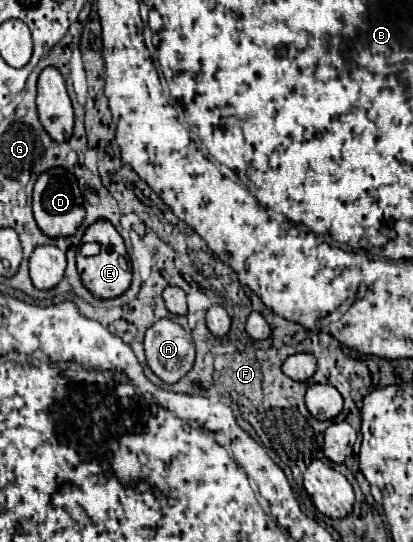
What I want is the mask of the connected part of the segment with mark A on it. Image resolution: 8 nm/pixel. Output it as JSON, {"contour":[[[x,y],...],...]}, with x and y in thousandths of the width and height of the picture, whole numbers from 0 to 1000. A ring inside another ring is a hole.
{"contour":[[[380,590],[351,613],[351,653],[361,679],[400,705],[424,708],[443,697],[472,664],[462,616],[424,590]]]}

